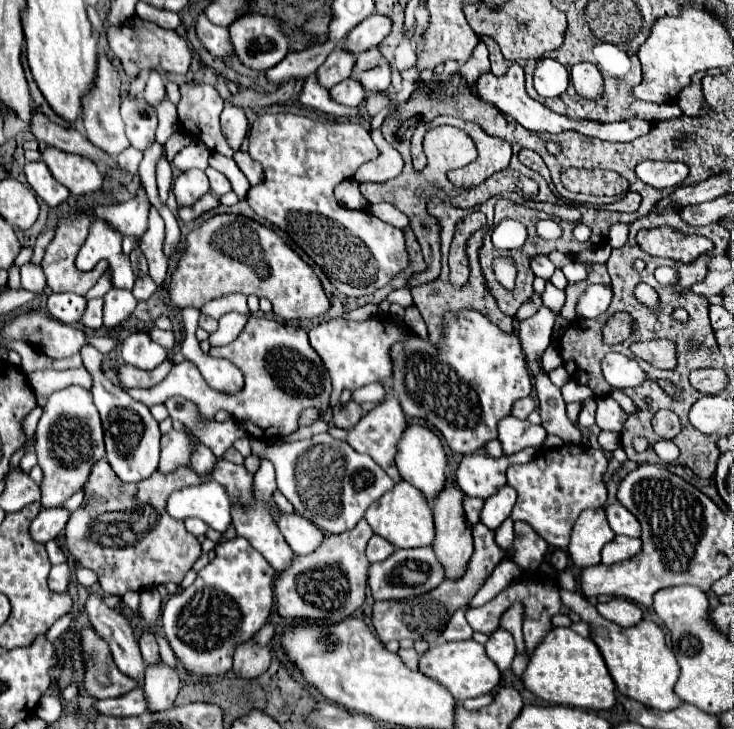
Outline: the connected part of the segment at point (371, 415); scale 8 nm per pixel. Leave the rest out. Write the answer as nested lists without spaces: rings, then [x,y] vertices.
[[[384,386],[384,390],[386,390],[384,400],[382,400],[376,408],[372,408],[370,412],[366,412],[366,414],[362,416],[364,422],[360,420],[354,428],[348,430],[346,442],[348,442],[356,452],[368,454],[394,482],[400,482],[402,478],[400,478],[400,474],[398,474],[398,470],[396,470],[394,456],[396,456],[396,452],[398,452],[398,442],[400,442],[404,430],[408,428],[408,420],[406,420],[406,416],[404,416],[402,408],[400,408],[398,398],[392,394],[390,386]]]

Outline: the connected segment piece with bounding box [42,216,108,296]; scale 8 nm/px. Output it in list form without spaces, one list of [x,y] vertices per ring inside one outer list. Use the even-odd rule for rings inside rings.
[[[70,216],[70,218],[66,218],[66,220],[62,220],[58,224],[56,236],[48,244],[44,260],[42,260],[42,268],[44,268],[44,274],[46,274],[46,280],[48,280],[48,288],[52,292],[74,292],[74,294],[82,294],[84,296],[98,282],[98,278],[102,276],[102,272],[106,270],[106,266],[108,266],[106,260],[100,260],[90,272],[82,272],[74,264],[78,250],[86,242],[88,228],[90,228],[90,216]]]

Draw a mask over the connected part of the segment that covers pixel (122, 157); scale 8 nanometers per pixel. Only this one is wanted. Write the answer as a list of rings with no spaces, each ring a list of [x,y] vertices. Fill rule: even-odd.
[[[129,147],[120,153],[116,160],[122,170],[130,172],[130,174],[138,174],[138,164],[142,160],[142,152],[133,147]]]

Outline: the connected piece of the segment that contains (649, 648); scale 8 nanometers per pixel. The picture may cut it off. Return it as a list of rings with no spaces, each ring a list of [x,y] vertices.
[[[560,590],[560,596],[562,596],[562,602],[568,608],[572,608],[576,614],[580,614],[580,618],[584,622],[590,622],[590,640],[602,652],[602,658],[604,658],[608,672],[610,672],[612,680],[616,682],[616,690],[620,694],[624,694],[632,700],[638,700],[644,706],[656,708],[656,710],[674,710],[682,704],[678,700],[678,696],[674,694],[674,684],[678,680],[680,666],[676,662],[674,652],[666,644],[664,630],[656,622],[642,618],[638,624],[634,624],[630,628],[622,628],[622,626],[602,618],[598,614],[598,610],[592,604],[588,604],[588,600],[580,592]]]

